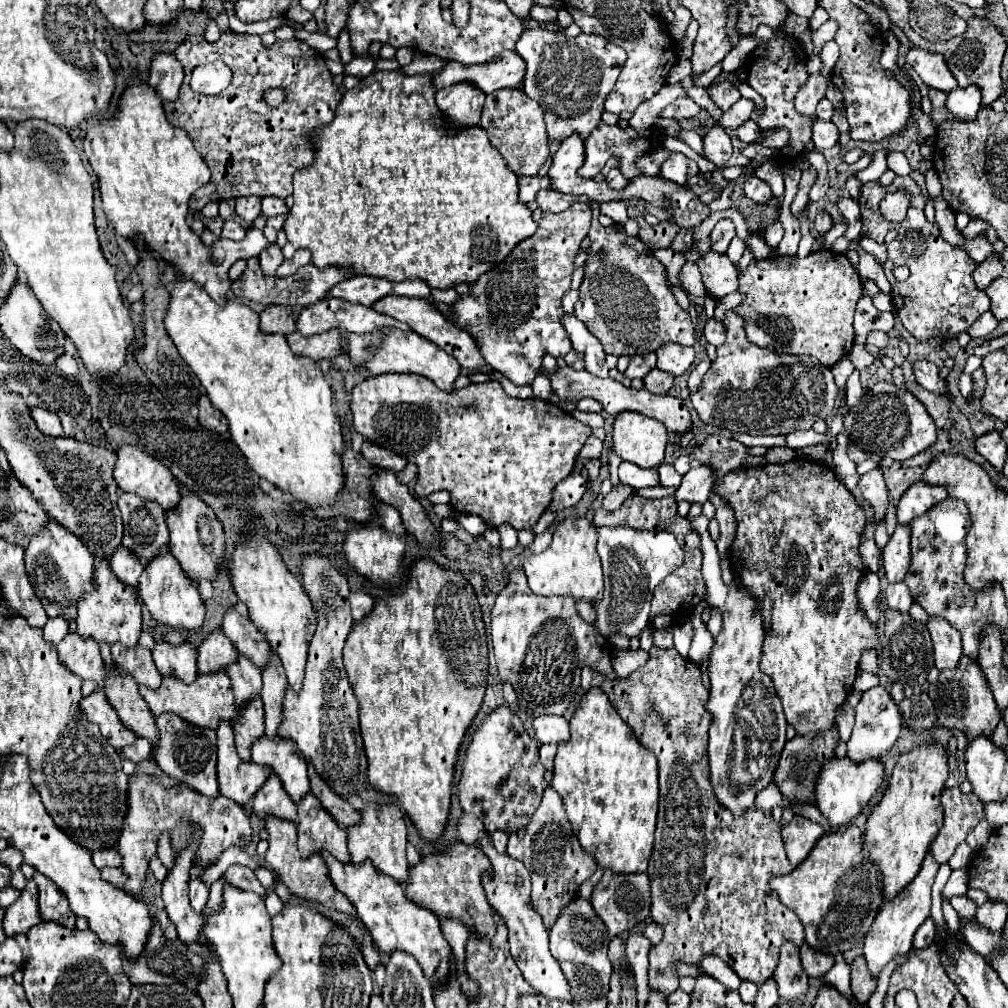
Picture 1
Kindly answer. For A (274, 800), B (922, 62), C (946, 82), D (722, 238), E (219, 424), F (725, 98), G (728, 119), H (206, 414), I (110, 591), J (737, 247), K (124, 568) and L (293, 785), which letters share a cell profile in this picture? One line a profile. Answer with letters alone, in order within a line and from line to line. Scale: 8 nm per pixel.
A
B C
D
E H
F
G
I
J
K
L

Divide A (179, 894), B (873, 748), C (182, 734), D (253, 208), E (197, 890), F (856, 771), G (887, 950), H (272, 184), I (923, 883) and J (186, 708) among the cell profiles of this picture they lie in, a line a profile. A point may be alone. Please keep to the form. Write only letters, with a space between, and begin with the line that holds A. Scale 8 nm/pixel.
A
B
C
D
E
F
G I
H
J

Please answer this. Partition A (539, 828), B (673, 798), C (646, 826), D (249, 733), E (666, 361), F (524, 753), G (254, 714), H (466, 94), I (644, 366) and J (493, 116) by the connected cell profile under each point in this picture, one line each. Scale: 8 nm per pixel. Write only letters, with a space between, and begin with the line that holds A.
A
B
C
D G
E
F
H
I
J

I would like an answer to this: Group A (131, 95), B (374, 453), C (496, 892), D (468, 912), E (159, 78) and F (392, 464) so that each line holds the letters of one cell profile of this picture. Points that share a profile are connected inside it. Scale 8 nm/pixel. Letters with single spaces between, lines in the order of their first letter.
A
B F
C
D
E

